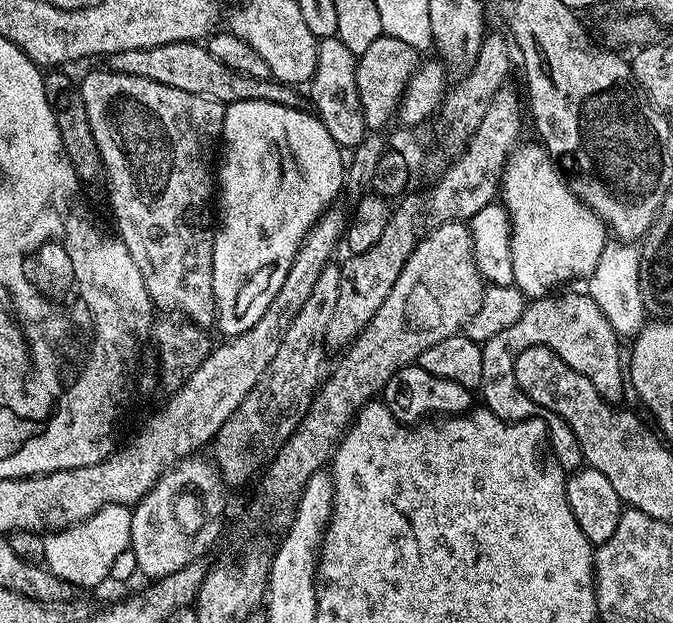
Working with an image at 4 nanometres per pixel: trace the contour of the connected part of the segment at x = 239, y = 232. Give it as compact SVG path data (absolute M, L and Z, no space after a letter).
M243 100L242 102L234 102L227 105L224 110L224 125L220 131L220 140L222 141L222 151L218 156L218 227L215 229L212 237L212 261L214 262L214 302L216 303L216 324L218 328L224 331L224 334L235 334L238 332L245 332L250 330L250 326L254 322L258 322L258 318L262 314L266 314L268 309L268 302L274 298L274 294L278 290L282 290L282 282L284 281L284 273L286 269L292 265L292 254L297 252L302 243L302 238L307 235L309 228L313 228L316 224L316 217L319 213L323 212L325 207L333 203L332 196L341 194L342 192L342 160L340 164L340 155L342 155L341 149L333 145L330 134L325 132L324 123L320 120L319 116L315 114L309 114L302 110L303 107L297 106L295 108L286 108L283 106L277 106L274 102L266 102L265 100Z

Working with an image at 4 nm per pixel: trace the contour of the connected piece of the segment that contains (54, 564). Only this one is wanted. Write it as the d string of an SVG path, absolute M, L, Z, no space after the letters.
M107 504L81 524L51 533L45 539L44 564L58 578L76 585L77 589L92 588L109 579L114 558L130 548L130 522L132 508L127 504Z

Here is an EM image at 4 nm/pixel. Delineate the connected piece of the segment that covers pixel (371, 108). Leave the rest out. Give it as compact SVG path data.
M383 35L378 42L371 44L356 61L356 81L358 98L362 102L364 127L368 130L384 130L397 115L397 108L403 98L403 92L415 74L418 65L418 53L415 48L398 42L398 38Z

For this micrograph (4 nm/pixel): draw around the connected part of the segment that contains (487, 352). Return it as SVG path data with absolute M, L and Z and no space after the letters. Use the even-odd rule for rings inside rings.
M583 291L561 294L549 294L540 300L525 303L522 318L514 322L514 326L506 326L506 330L494 334L494 338L482 344L482 382L478 389L484 395L483 407L503 420L531 420L539 417L544 421L548 431L548 444L552 457L560 463L565 473L571 474L584 464L584 455L578 446L578 438L574 438L574 430L558 414L541 408L534 403L516 384L516 356L530 346L546 345L554 354L558 354L578 374L588 376L590 382L609 402L620 402L626 388L626 368L620 365L621 337L606 322L606 314L598 310L598 302L594 302Z

